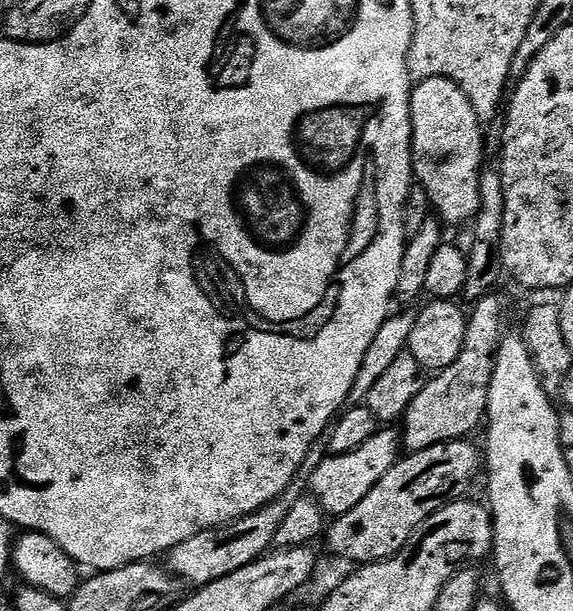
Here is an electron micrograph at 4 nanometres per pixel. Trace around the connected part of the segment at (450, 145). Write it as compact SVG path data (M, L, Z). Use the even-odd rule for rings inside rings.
M442 76L420 81L412 89L409 114L413 117L413 170L416 183L424 188L432 211L439 217L442 225L468 225L479 210L479 174L481 165L487 159L487 136L486 133L481 133L483 122L475 114L467 94L463 94L460 86Z

